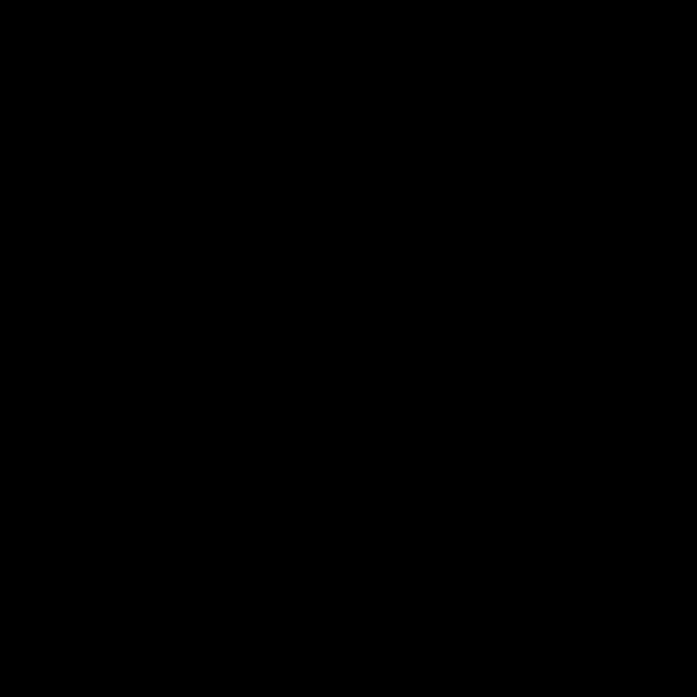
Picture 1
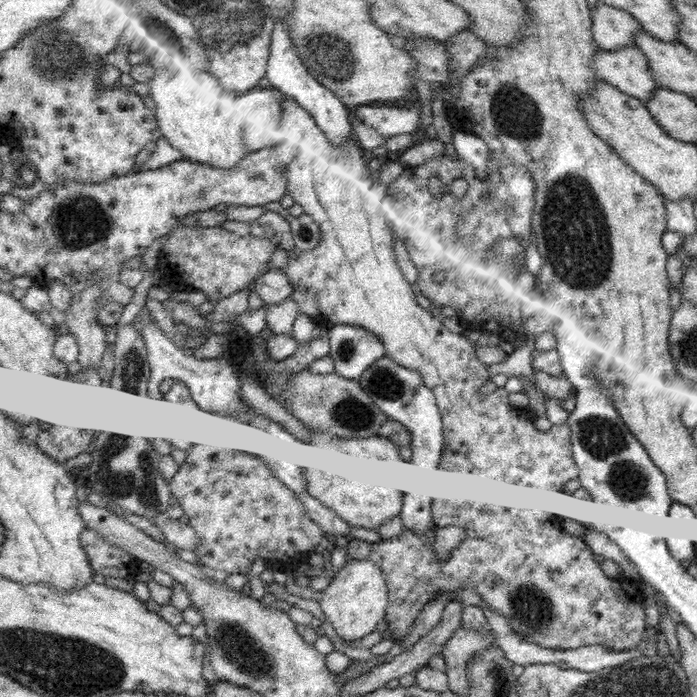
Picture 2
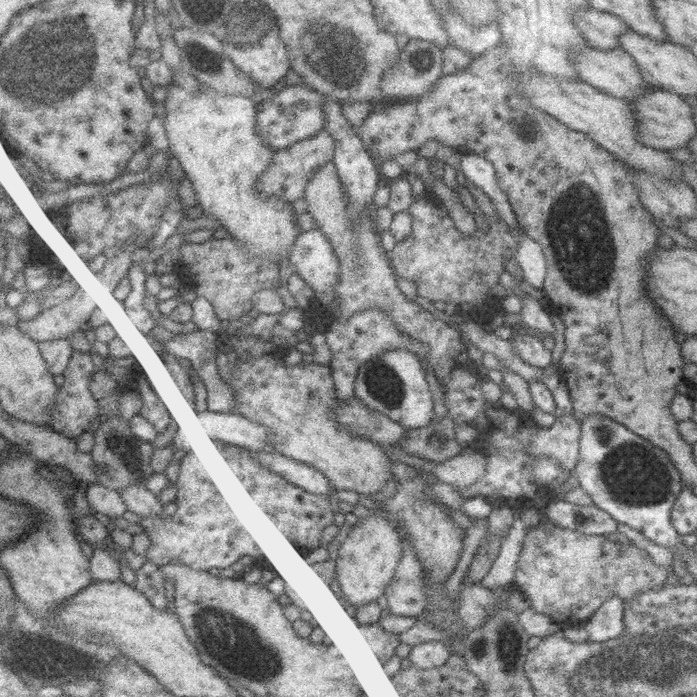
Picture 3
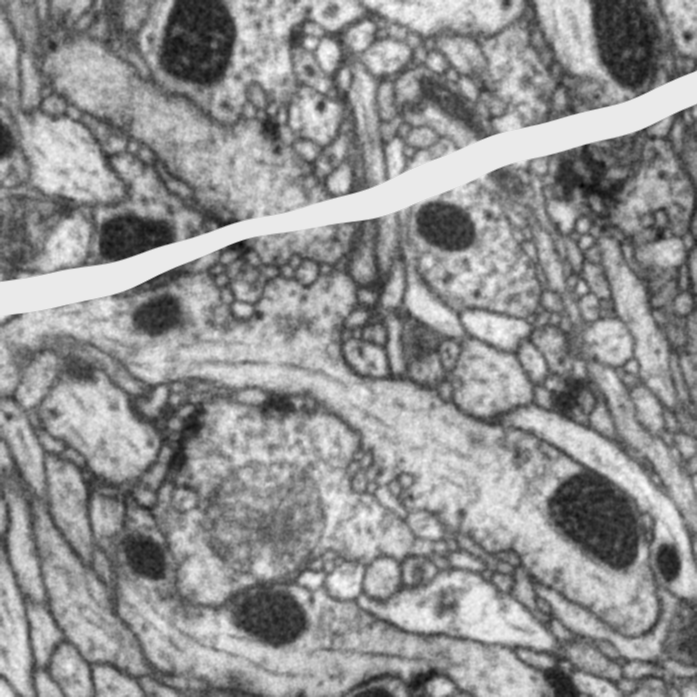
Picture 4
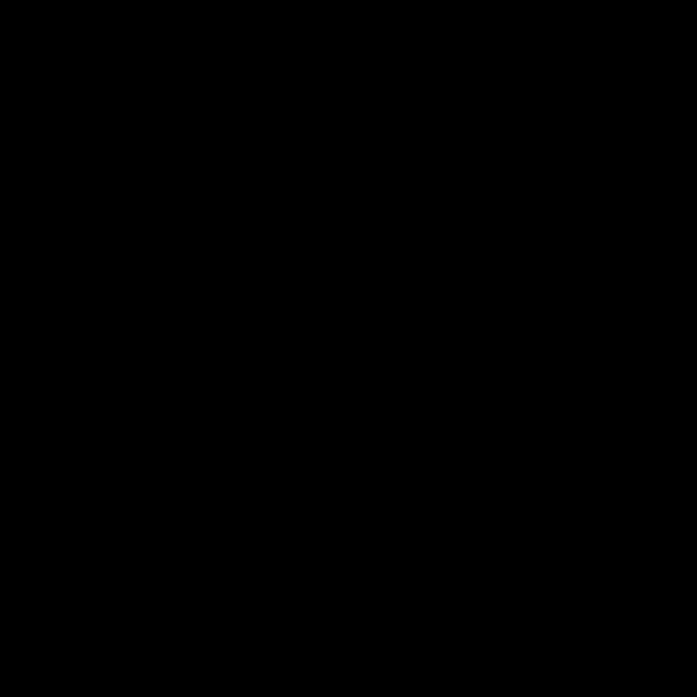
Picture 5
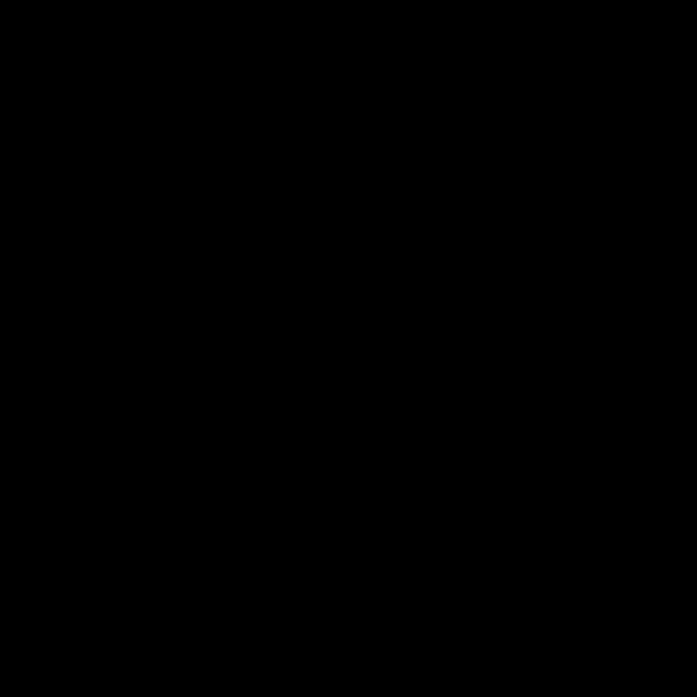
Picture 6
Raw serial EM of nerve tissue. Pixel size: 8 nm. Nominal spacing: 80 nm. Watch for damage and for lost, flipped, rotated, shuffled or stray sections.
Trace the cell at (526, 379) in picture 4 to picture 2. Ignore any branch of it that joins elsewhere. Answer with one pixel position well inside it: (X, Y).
(363, 493)

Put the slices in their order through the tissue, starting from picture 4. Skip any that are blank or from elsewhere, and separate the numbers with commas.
4, 2, 3

